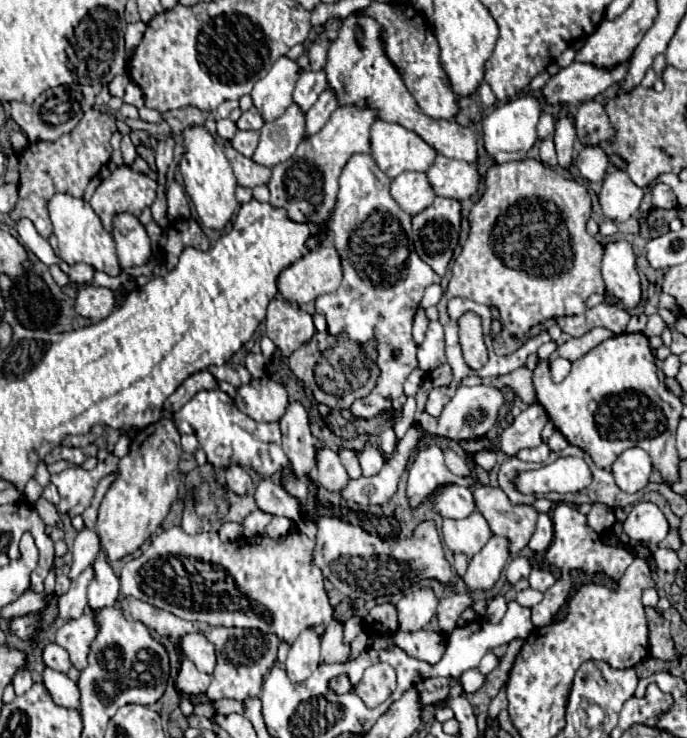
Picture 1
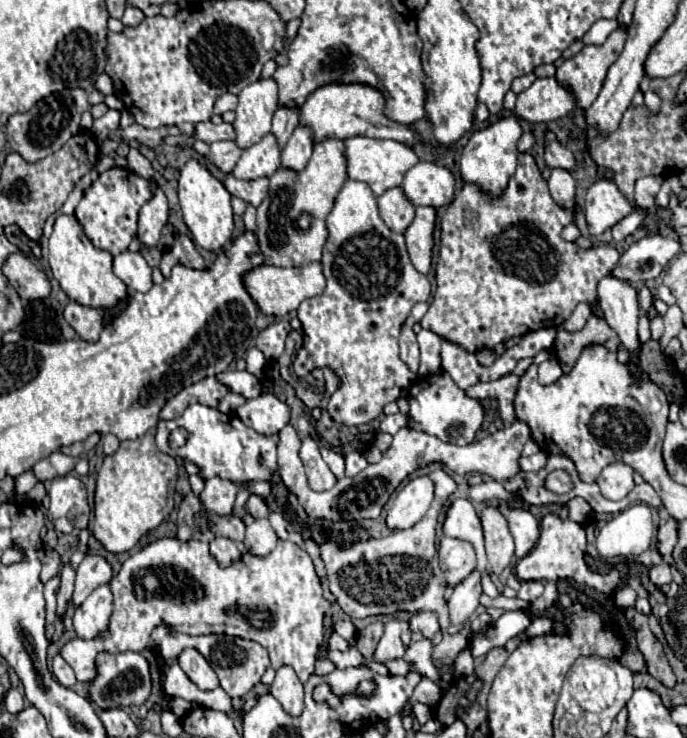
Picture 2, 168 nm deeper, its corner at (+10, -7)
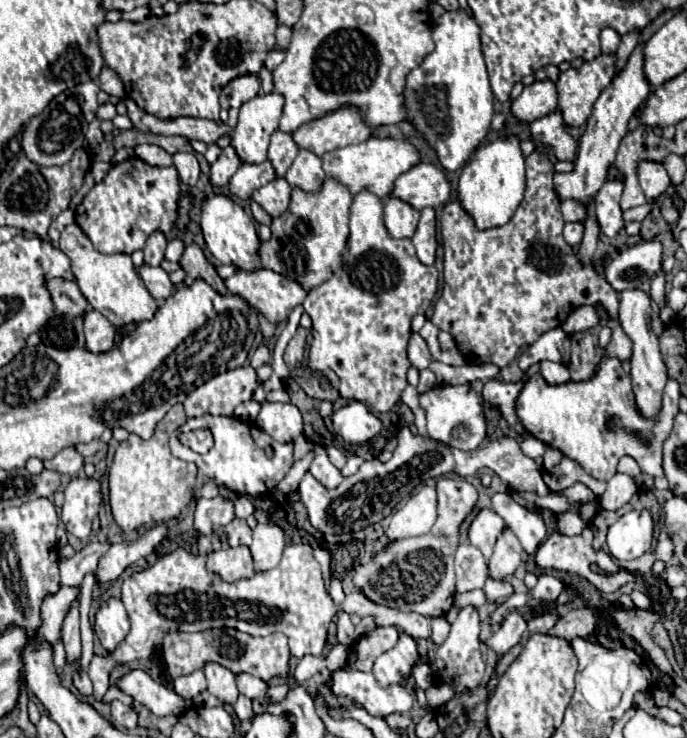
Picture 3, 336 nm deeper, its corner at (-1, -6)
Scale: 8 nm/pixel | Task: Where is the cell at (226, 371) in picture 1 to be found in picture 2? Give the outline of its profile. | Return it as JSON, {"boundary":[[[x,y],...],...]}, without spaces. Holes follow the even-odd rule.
{"boundary":[[[246,370],[225,371],[217,376],[223,384],[229,384],[229,390],[237,394],[243,394],[245,398],[251,398],[249,394],[262,394],[262,384],[257,377]]]}

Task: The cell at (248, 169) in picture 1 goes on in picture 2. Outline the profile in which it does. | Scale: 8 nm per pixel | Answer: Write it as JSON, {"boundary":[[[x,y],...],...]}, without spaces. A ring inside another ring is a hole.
{"boundary":[[[231,174],[225,178],[225,188],[231,192],[231,196],[237,196],[253,206],[259,206],[261,200],[269,192],[269,180],[267,178],[257,178],[257,180],[239,180],[233,178]]]}

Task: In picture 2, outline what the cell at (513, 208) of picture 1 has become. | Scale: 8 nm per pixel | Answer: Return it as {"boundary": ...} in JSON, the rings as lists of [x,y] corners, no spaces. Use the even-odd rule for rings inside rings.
{"boundary":[[[519,154],[519,164],[509,186],[497,200],[489,200],[475,186],[463,186],[455,200],[447,206],[441,218],[441,246],[435,264],[437,290],[427,314],[421,318],[421,326],[441,338],[459,344],[467,352],[479,352],[483,348],[493,350],[497,344],[523,336],[527,332],[559,326],[565,322],[579,302],[597,302],[597,284],[613,264],[619,260],[617,248],[605,244],[583,250],[573,242],[561,238],[561,216],[573,216],[569,210],[557,208],[549,196],[547,182],[543,180],[531,154]]]}

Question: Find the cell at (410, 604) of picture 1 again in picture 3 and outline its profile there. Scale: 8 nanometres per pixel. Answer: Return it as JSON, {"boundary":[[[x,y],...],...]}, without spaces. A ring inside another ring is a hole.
{"boundary":[[[402,633],[396,647],[376,659],[372,673],[380,685],[400,683],[402,677],[410,673],[416,661],[418,661],[418,645],[410,635]]]}

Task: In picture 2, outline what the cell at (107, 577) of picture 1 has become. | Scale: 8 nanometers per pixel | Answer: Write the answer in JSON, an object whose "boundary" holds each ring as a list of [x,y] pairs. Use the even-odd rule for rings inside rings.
{"boundary":[[[101,586],[91,592],[91,596],[77,608],[73,616],[73,626],[79,638],[91,640],[109,628],[109,618],[113,612],[113,594],[109,586]]]}

